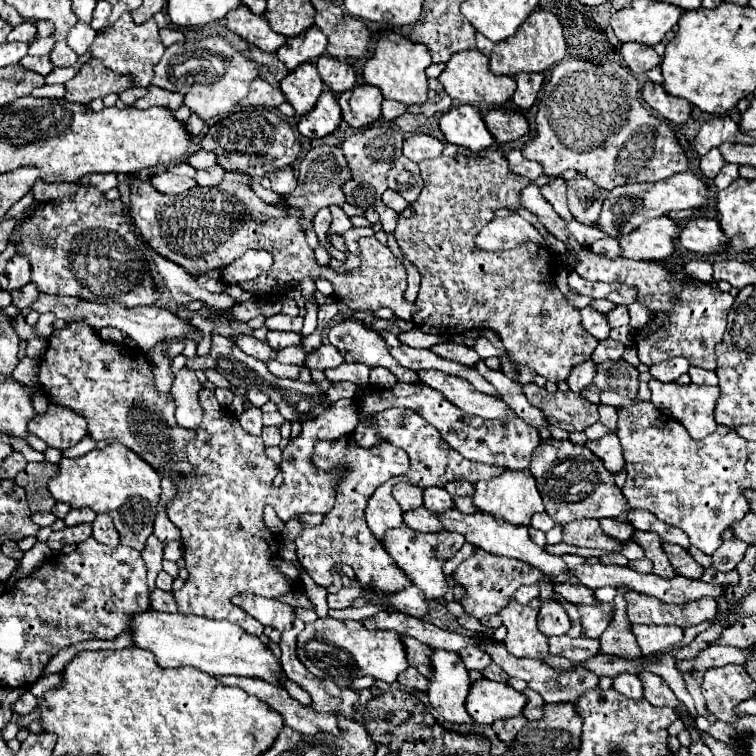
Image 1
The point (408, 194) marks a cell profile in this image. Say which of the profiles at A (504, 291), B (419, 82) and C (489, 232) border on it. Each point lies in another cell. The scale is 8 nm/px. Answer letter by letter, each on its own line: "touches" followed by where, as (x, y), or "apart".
A: touches (422, 184)
B: apart
C: apart

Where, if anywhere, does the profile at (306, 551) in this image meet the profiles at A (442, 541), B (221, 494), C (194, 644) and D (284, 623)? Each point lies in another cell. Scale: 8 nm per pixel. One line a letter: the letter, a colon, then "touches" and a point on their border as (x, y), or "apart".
A: touches (396, 563)
B: touches (325, 439)
C: apart
D: apart

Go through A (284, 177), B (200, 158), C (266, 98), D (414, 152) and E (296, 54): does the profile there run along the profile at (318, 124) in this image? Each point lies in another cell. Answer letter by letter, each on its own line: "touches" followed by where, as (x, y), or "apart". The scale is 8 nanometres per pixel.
A: apart
B: apart
C: apart
D: apart
E: apart

